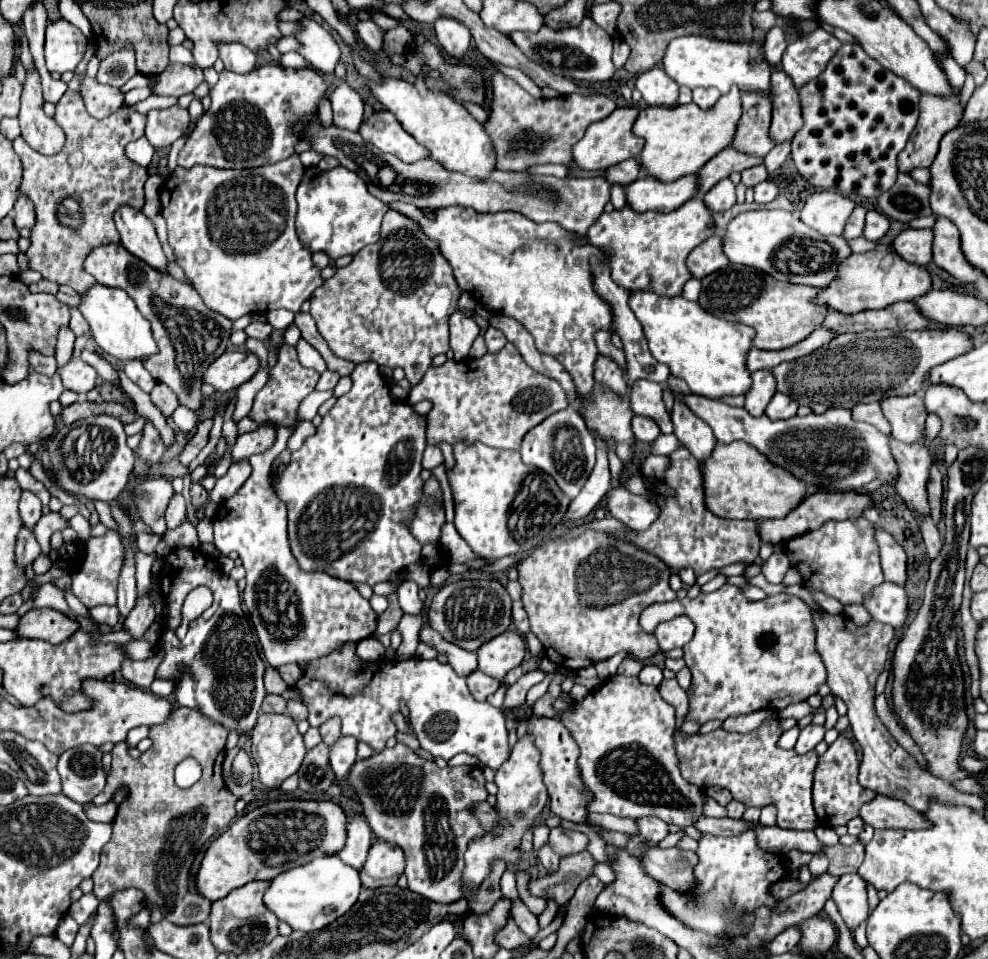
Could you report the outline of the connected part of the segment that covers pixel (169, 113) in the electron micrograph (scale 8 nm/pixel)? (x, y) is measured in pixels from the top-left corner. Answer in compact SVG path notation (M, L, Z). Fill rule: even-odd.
M178 105L150 111L148 123L146 123L146 137L154 149L170 147L180 135L184 135L184 131L188 129L188 123L190 123L188 109L182 109Z

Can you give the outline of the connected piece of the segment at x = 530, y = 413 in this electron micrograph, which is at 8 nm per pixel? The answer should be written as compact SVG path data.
M506 343L500 353L486 353L480 359L462 363L446 361L442 367L430 367L420 385L410 389L406 401L414 405L420 399L430 399L434 403L428 417L428 445L438 445L442 441L450 445L456 441L472 445L480 441L496 449L514 451L520 449L520 441L528 429L568 407L560 383L530 369L512 343Z

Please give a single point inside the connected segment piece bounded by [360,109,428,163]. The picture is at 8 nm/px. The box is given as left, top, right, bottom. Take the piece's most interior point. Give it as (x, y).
(381, 129)

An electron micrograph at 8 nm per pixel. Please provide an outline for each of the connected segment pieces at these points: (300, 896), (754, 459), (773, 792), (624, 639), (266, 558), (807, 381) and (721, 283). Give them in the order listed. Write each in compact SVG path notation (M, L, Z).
M328 855L312 859L302 867L290 869L288 873L280 873L278 877L274 877L264 893L264 905L294 931L310 933L330 925L334 919L344 915L356 903L360 889L362 883L358 871L346 865L338 855Z
M734 441L732 445L716 445L712 457L700 463L704 469L704 497L712 513L724 519L780 519L788 515L804 497L804 483L788 471L774 467L762 453Z
M766 719L750 733L716 729L706 735L690 735L676 729L674 745L680 775L700 789L720 785L746 807L774 805L778 809L778 827L782 829L816 829L818 819L812 807L812 777L818 765L818 755L816 751L796 755L794 749L778 749L780 735L782 727L778 719Z
M568 531L534 549L526 559L518 561L518 583L522 585L522 603L528 611L532 633L542 641L550 661L566 669L582 669L602 659L626 651L636 659L648 659L658 651L654 633L640 629L640 613L654 603L666 603L676 599L676 591L670 589L670 569L658 557L638 551L632 543L620 541L606 531L584 531L578 537L566 537Z
M276 428L274 447L266 453L252 455L250 479L242 489L224 501L212 523L214 541L222 555L238 553L246 569L246 589L242 601L250 613L264 657L272 667L284 663L308 663L338 651L344 643L358 643L372 637L376 631L378 615L372 611L368 599L364 599L354 585L336 581L328 573L306 573L294 561L286 531L286 505L274 495L270 483L270 469L276 455L287 447L295 429Z
M958 329L936 331L862 331L836 335L814 353L780 363L772 369L776 389L792 397L798 405L808 405L816 413L828 409L852 409L858 403L882 401L888 395L914 395L922 389L928 371L972 349L972 339Z
M728 265L702 279L702 293L698 297L698 303L716 317L750 325L756 331L756 337L752 339L754 347L776 351L800 343L816 327L820 327L828 309L810 301L818 295L818 291L820 289L808 285L776 281L754 267Z

